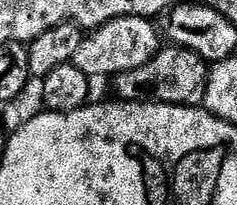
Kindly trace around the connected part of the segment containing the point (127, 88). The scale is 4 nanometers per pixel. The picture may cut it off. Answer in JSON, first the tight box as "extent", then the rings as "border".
{"extent":[112,46,210,108],"border":[[[165,46],[151,62],[147,62],[147,66],[119,74],[112,84],[117,91],[116,99],[127,104],[170,104],[196,108],[205,103],[210,71],[210,65],[199,58],[199,54],[186,48]]]}

